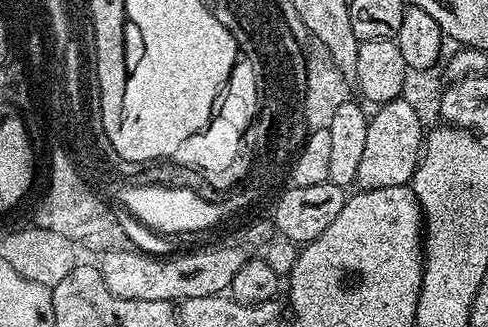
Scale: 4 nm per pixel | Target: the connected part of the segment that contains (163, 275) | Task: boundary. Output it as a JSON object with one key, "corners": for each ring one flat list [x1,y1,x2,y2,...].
{"corners":[[226,245,223,249,199,248,181,255,151,255,135,248,112,251,101,254,100,272,108,291,112,291,112,295,120,299,152,299,177,303,217,293,225,294,232,279,236,279,236,271,240,271,240,267,248,259,247,250,235,245]]}

